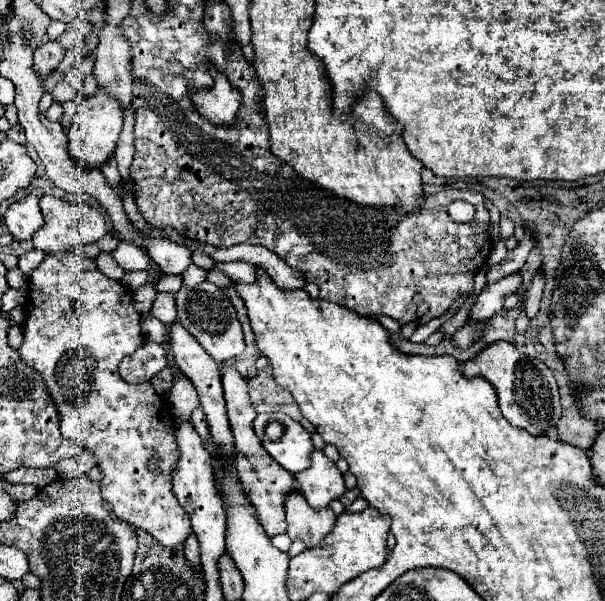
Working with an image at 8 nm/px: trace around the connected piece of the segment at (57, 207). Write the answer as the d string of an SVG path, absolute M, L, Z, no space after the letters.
M43 196L39 200L39 206L41 206L41 214L43 214L43 228L39 228L33 234L33 244L39 250L63 252L69 248L81 248L85 244L97 242L107 232L103 214L97 208L91 208L87 204L71 204L61 198L55 198L55 196Z

